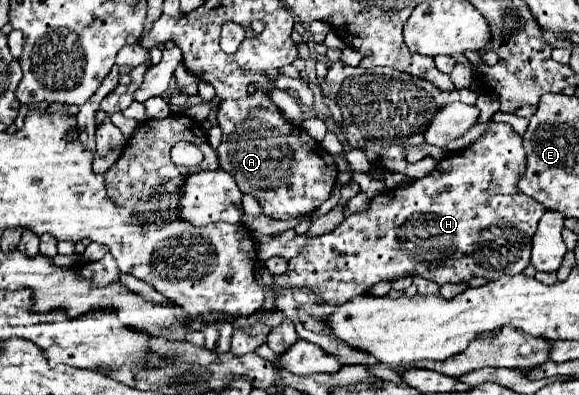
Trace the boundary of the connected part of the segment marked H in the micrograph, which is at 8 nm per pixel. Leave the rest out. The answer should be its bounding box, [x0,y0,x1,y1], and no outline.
[275,124,545,306]

